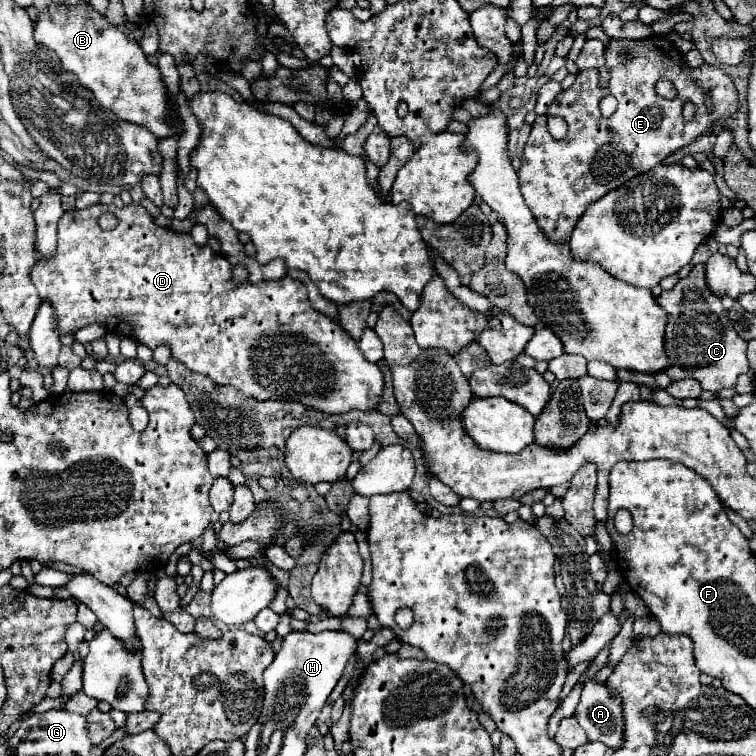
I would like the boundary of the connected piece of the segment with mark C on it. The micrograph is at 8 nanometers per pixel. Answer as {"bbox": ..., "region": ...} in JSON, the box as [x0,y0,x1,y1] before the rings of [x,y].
{"bbox":[656,264,748,392],"region":[[[696,264],[686,278],[678,280],[670,292],[662,292],[656,302],[668,312],[670,318],[666,326],[666,354],[672,366],[666,374],[672,380],[694,378],[704,390],[720,392],[722,388],[734,388],[736,378],[748,372],[746,340],[736,334],[720,298],[710,294],[704,272],[704,264]]]}

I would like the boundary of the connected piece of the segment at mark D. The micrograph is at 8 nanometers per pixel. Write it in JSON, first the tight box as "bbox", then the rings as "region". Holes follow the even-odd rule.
{"bbox":[32,204,384,414],"region":[[[94,204],[86,210],[72,210],[72,212],[64,212],[64,216],[58,222],[58,250],[56,256],[52,260],[38,260],[36,266],[32,268],[32,284],[38,288],[40,298],[42,300],[50,300],[56,316],[58,316],[58,326],[60,332],[76,332],[78,328],[98,322],[100,326],[104,326],[110,334],[118,334],[118,336],[128,336],[134,338],[142,344],[146,344],[148,348],[156,348],[160,344],[168,346],[172,350],[174,360],[186,364],[192,372],[200,372],[206,374],[210,378],[214,378],[214,382],[218,384],[228,384],[238,388],[242,394],[258,398],[258,400],[274,400],[274,398],[282,398],[282,400],[294,400],[294,402],[302,402],[306,406],[312,406],[316,410],[322,410],[326,414],[344,414],[350,410],[374,410],[380,396],[382,396],[382,388],[384,388],[384,378],[382,372],[376,364],[370,364],[362,358],[362,352],[358,350],[356,342],[348,336],[348,332],[334,322],[332,318],[316,312],[310,306],[308,300],[308,292],[306,286],[290,276],[278,280],[278,282],[258,282],[258,284],[234,284],[232,280],[232,266],[230,262],[226,262],[226,258],[222,258],[220,254],[214,254],[208,246],[198,248],[192,240],[190,234],[174,234],[168,228],[158,228],[154,224],[154,218],[140,206],[140,204],[132,204],[132,206],[124,206],[124,208],[116,208],[114,204],[104,206],[104,204]],[[102,212],[112,212],[118,218],[118,226],[114,230],[102,230],[98,226],[98,218]]]}

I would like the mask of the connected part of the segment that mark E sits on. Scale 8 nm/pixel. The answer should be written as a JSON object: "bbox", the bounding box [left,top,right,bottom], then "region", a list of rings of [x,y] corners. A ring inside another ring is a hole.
{"bbox":[518,36,738,242],"region":[[[660,36],[642,42],[612,40],[606,46],[606,68],[610,72],[606,88],[600,86],[598,70],[582,70],[574,86],[562,90],[548,112],[536,118],[524,146],[522,166],[518,170],[520,192],[550,242],[568,242],[574,226],[592,202],[658,166],[668,154],[702,136],[712,124],[732,116],[738,106],[738,94],[728,74],[710,64],[700,68],[686,66],[678,48]],[[660,78],[674,84],[678,98],[666,100],[656,94],[656,82]],[[706,92],[712,94],[714,110],[706,110]],[[608,94],[618,98],[618,110],[610,118],[604,118],[600,100]],[[684,102],[696,106],[692,122],[686,122],[682,116]],[[548,116],[566,120],[568,134],[562,140],[550,136]]]}

